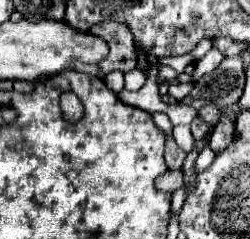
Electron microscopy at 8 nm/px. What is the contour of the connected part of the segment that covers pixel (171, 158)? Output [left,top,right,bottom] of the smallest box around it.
[164,138,186,168]

